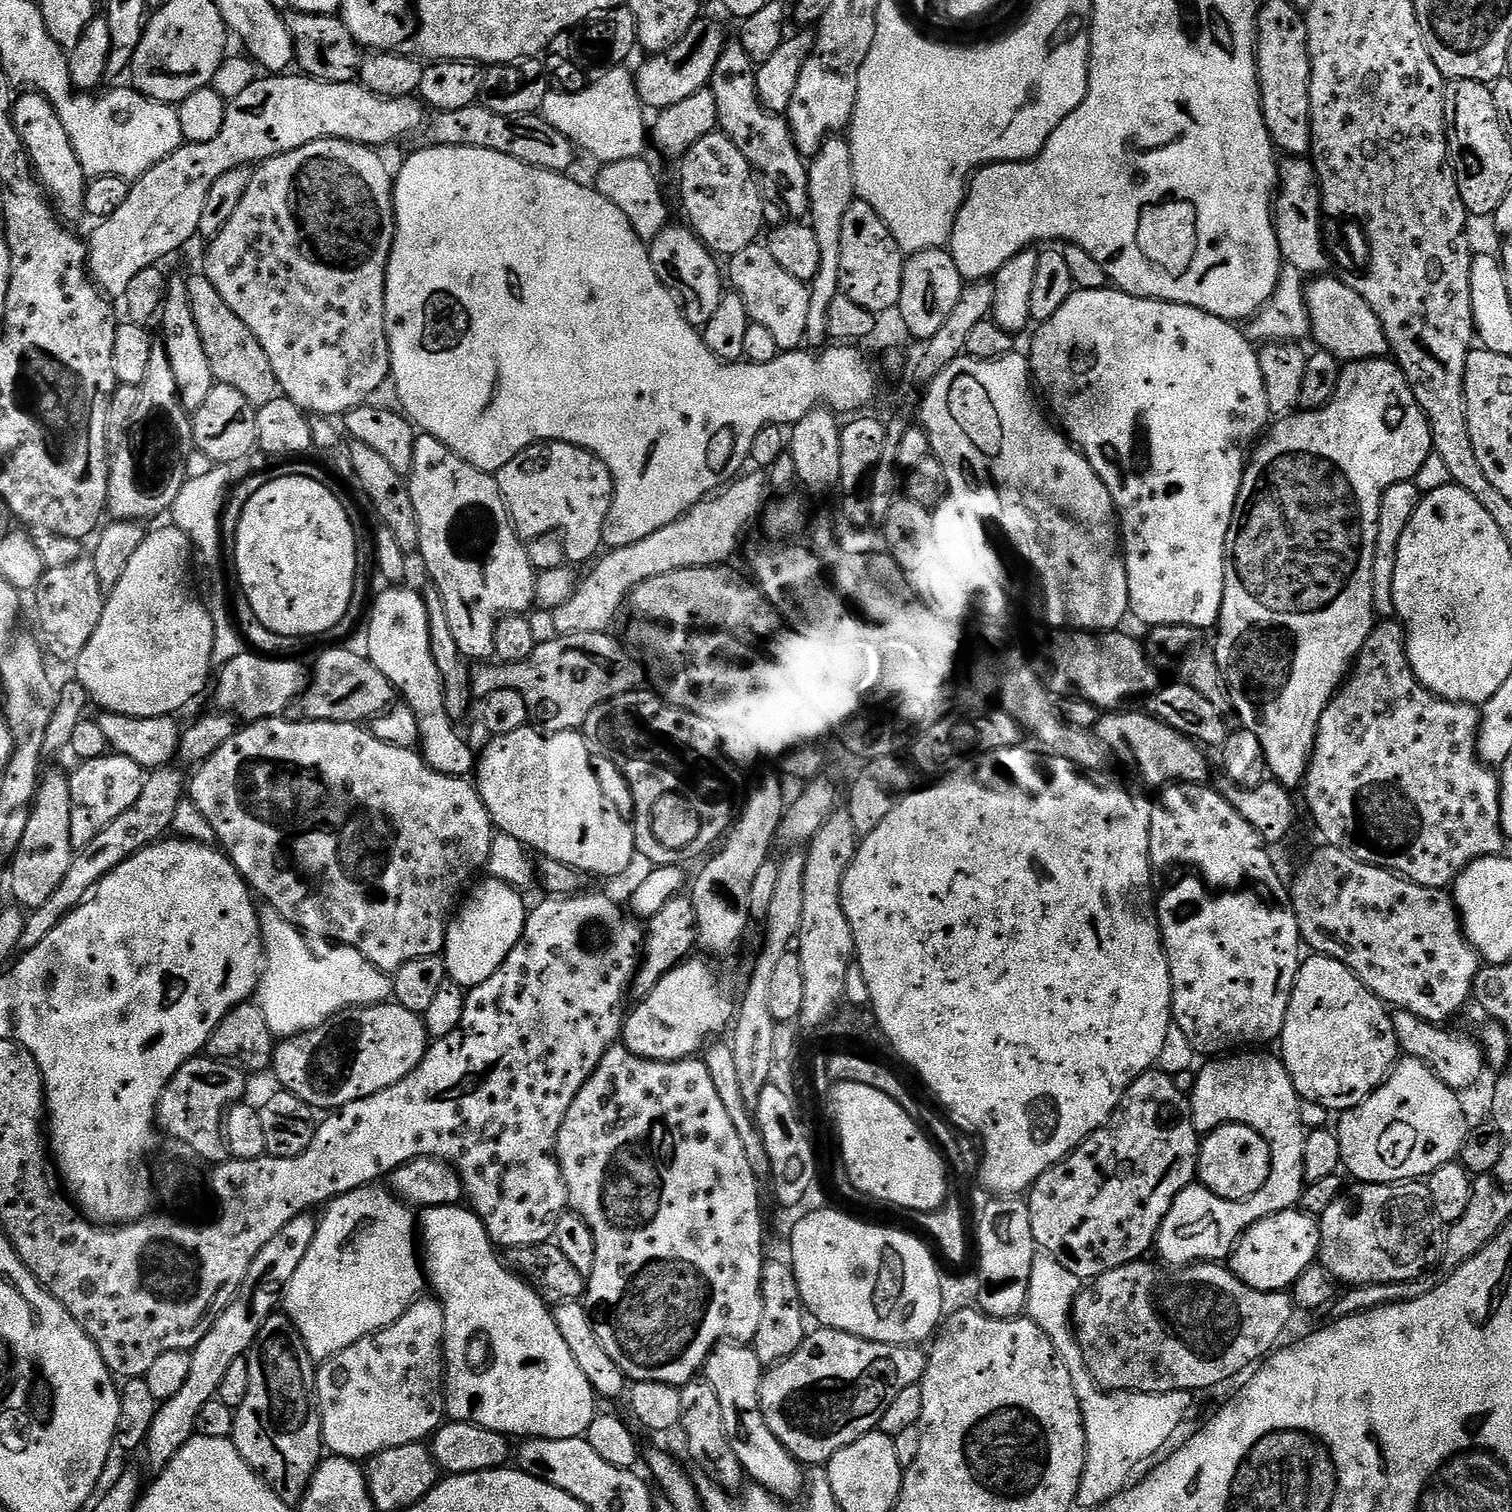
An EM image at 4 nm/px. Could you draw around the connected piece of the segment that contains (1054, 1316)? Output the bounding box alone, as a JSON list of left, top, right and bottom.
[1026,1252,1194,1506]

